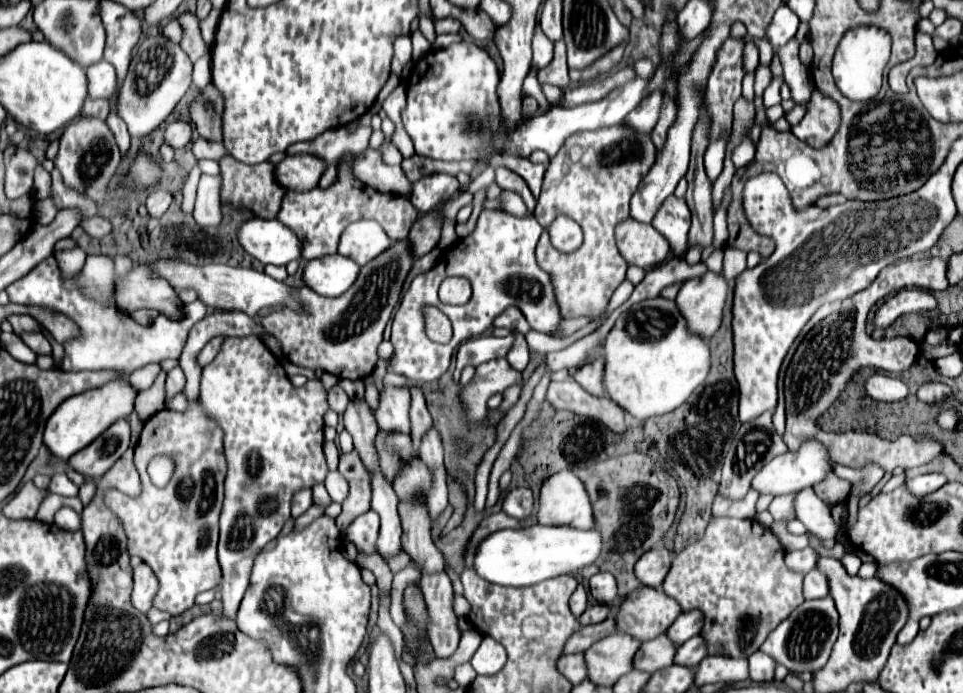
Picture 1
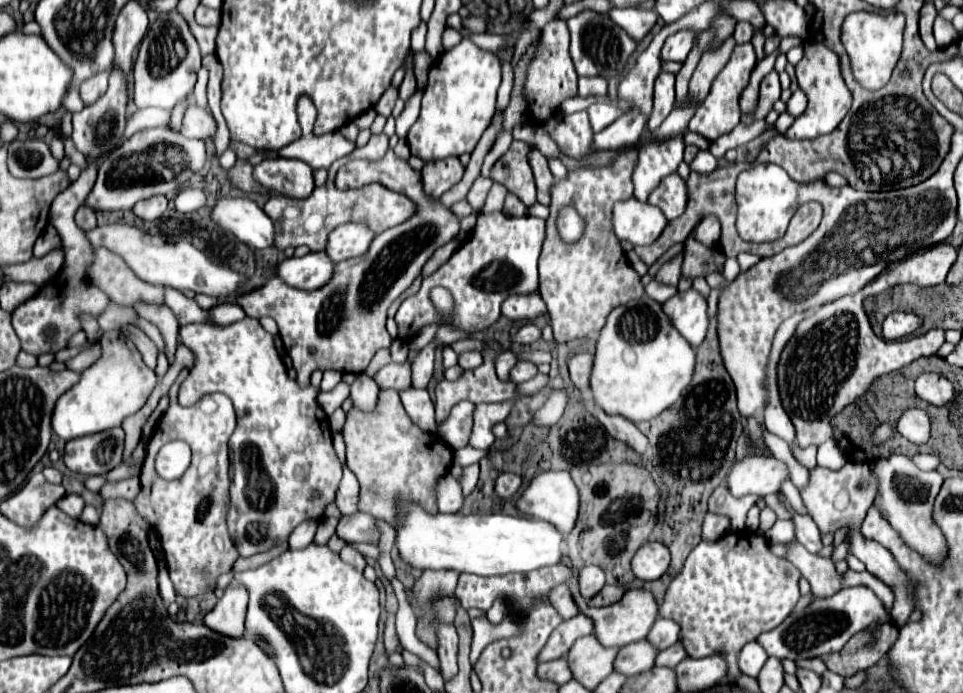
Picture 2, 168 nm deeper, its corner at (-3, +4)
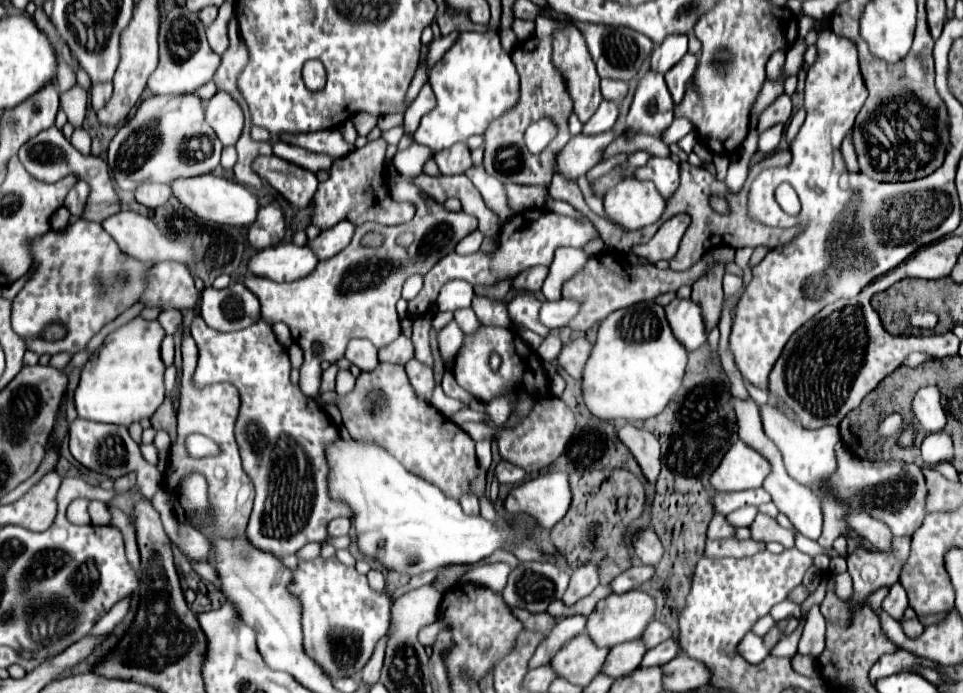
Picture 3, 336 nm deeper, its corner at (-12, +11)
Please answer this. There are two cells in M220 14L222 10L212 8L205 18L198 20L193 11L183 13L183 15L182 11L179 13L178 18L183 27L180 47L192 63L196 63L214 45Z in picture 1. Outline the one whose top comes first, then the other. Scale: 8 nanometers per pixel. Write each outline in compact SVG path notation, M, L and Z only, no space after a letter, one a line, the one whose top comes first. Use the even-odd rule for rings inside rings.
M212 8L211 12L208 13L205 18L199 20L201 38L203 38L205 46L207 46L208 49L212 48L212 45L214 45L220 14L222 14L222 10Z
M181 11L178 18L183 27L183 39L180 47L187 54L189 60L192 63L196 63L202 55L209 51L203 38L201 38L199 20L193 11L191 13L183 13L183 15Z

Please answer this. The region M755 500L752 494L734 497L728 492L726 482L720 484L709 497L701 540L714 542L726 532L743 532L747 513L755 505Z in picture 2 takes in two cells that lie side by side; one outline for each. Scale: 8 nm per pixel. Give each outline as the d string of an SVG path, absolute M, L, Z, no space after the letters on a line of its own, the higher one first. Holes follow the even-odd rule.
M723 482L711 493L707 512L727 517L730 520L729 532L743 532L747 513L755 505L755 500L752 494L734 497L728 492L726 482Z
M707 512L703 519L701 540L717 541L729 532L730 520L727 517Z

